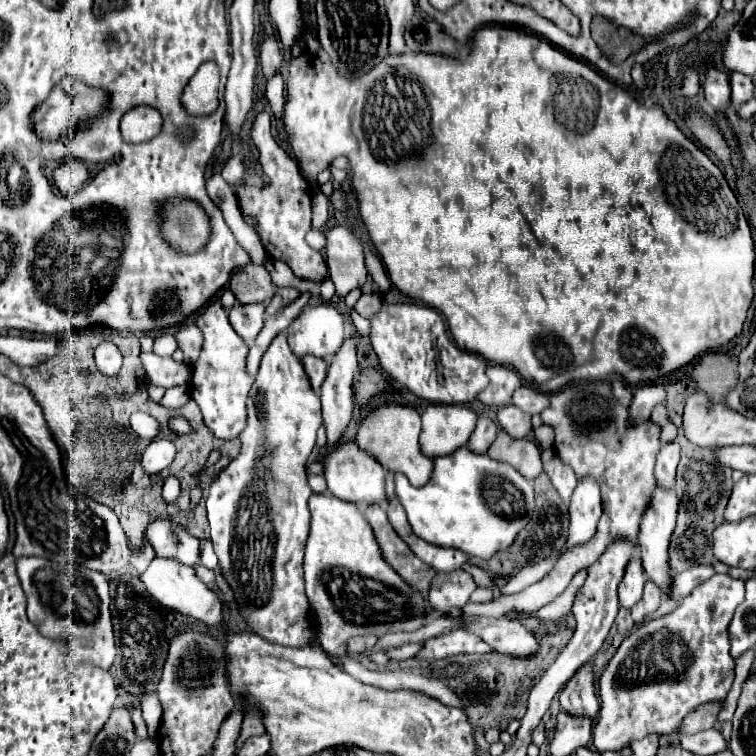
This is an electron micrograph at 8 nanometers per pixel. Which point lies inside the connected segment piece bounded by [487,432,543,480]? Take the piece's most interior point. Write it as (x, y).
(522, 453)

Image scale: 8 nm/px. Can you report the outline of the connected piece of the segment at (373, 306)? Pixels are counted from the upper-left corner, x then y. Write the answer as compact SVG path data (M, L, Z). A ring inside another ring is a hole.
M363 294L355 306L355 310L363 316L363 318L373 318L383 306L383 298L379 294Z

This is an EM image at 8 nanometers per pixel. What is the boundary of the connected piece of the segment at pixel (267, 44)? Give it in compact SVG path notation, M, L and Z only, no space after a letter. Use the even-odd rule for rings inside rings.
M267 36L265 42L259 46L259 56L261 56L263 74L267 80L271 80L275 74L281 72L283 56L281 56L281 48L273 36Z

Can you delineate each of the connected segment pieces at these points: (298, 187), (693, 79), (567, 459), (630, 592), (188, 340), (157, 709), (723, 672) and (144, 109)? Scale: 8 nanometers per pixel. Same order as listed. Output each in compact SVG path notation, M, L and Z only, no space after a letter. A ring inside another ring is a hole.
M261 112L253 122L253 142L261 154L261 166L269 176L269 186L253 188L247 186L239 192L243 212L257 216L257 234L267 250L267 254L275 260L283 260L289 264L293 274L301 280L321 282L327 278L327 264L321 252L313 250L305 242L305 234L311 228L311 194L309 184L301 176L299 164L275 142L271 136L271 116Z
M687 70L683 80L683 94L695 96L699 92L699 70Z
M581 380L581 382L567 384L559 392L551 394L551 406L545 412L541 412L541 420L543 424L553 426L555 450L559 458L575 470L577 478L595 476L595 480L599 482L601 496L603 496L603 514L597 532L593 540L589 540L587 544L573 546L569 548L569 552L563 552L557 564L553 566L553 570L543 580L531 584L519 594L499 596L493 600L493 594L489 594L489 590L477 588L471 594L471 602L461 608L463 618L467 616L499 618L511 610L521 610L521 612L539 610L541 606L549 604L559 594L563 594L571 578L579 570L589 568L615 538L623 536L637 542L639 522L655 488L653 466L659 452L661 426L653 424L651 420L645 420L643 424L631 424L629 408L617 402L617 398L611 392L609 380ZM473 602L487 602L487 604L473 604Z
M633 558L629 562L629 568L625 570L625 576L619 588L619 604L623 608L635 606L643 596L643 586L645 586L645 570L641 568L641 560Z
M189 324L189 326L181 328L181 330L175 334L175 338L177 338L179 348L185 352L185 362L187 362L187 364L195 364L197 358L199 358L201 346L203 346L201 330L199 330L195 324Z
M149 696L141 702L141 710L143 710L143 720L147 724L147 732L149 732L149 738L155 738L155 732L157 732L157 724L161 722L161 704L157 704L157 698L155 696Z
M715 574L705 584L699 584L677 610L641 624L621 642L597 680L601 712L593 726L593 746L597 746L599 752L621 752L623 748L631 746L637 740L643 740L649 734L669 736L673 732L679 732L683 718L697 706L725 700L735 678L735 660L729 652L729 624L737 606L743 602L743 596L743 580L735 580L729 574Z
M135 106L121 118L121 136L125 142L147 142L161 134L161 114L151 106Z

